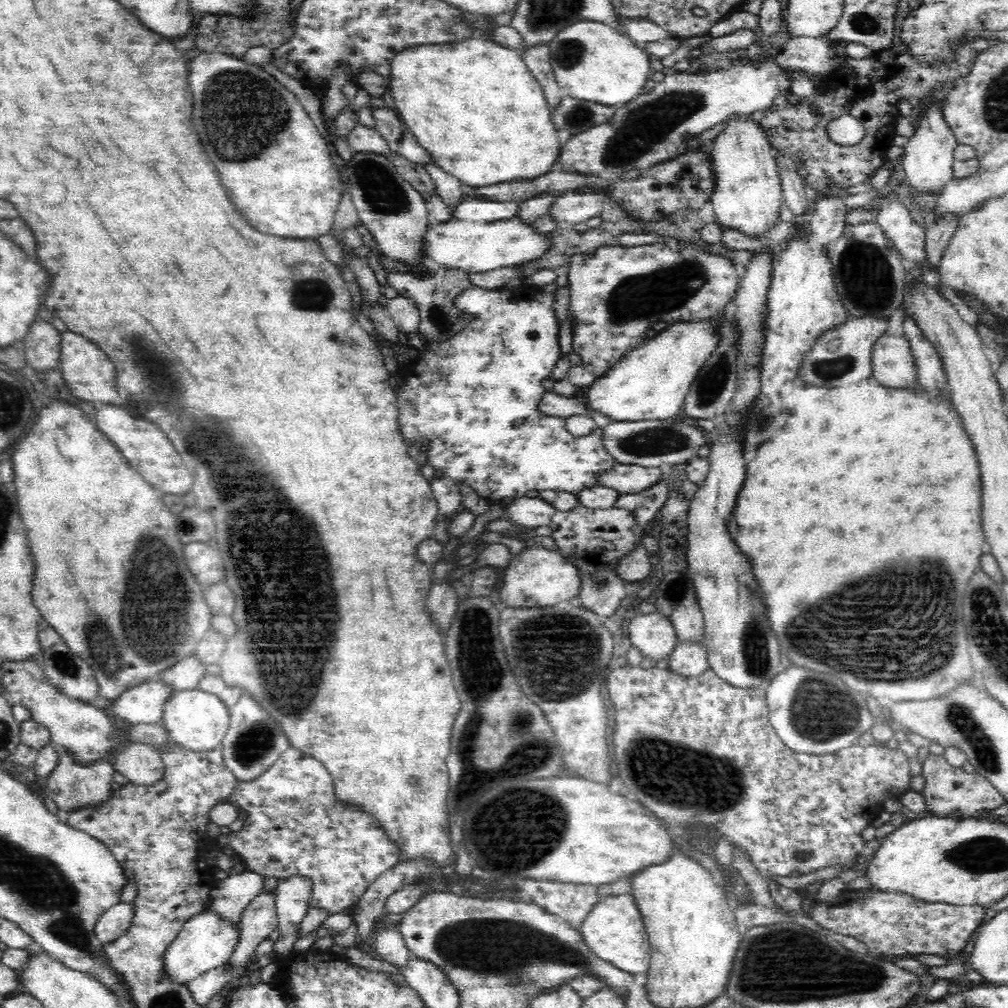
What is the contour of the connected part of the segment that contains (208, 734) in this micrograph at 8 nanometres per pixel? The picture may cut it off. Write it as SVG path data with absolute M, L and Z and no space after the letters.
M198 688L175 691L163 706L162 723L172 742L181 747L196 752L214 750L221 746L230 726L229 707L218 696Z

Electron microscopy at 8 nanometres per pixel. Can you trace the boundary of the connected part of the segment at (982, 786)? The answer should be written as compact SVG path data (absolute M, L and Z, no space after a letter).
M929 753L923 761L922 776L925 778L923 797L932 816L966 819L981 817L982 810L996 810L1006 803L1004 795L980 773L968 773L962 767L952 766L944 755Z

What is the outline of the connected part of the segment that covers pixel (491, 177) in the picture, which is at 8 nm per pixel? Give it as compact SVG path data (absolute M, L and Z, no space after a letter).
M472 38L463 41L452 41L444 44L421 44L412 45L402 49L396 56L392 57L390 64L388 91L391 92L393 106L399 118L403 121L409 132L415 137L434 159L434 163L442 170L454 175L458 180L468 184L470 187L481 187L500 184L514 179L531 179L542 176L554 170L556 156L559 155L561 142L558 131L551 121L551 109L548 106L543 88L537 79L530 73L524 62L523 55L511 48L506 48L494 41Z

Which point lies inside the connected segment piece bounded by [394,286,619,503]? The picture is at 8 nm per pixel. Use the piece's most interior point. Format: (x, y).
(475, 398)

